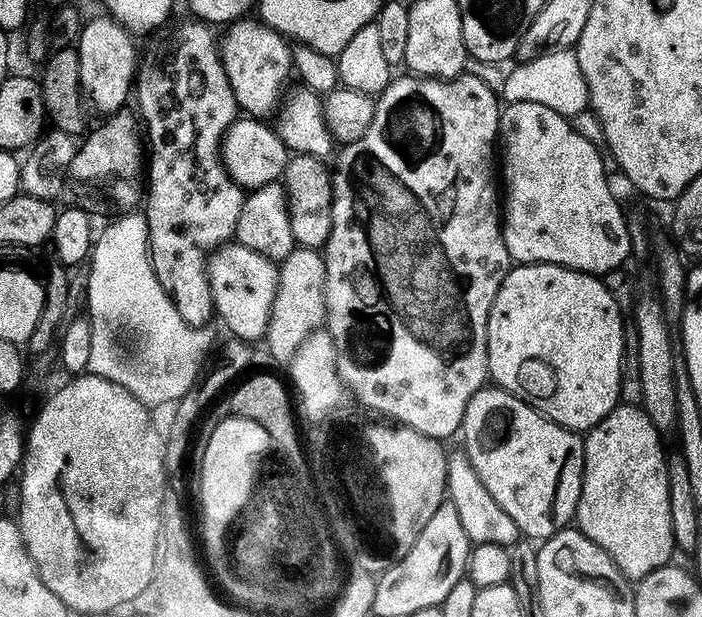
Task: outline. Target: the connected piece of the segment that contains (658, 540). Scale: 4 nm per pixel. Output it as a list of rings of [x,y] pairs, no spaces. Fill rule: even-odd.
[[[621,403],[620,407],[608,415],[606,420],[597,424],[595,428],[587,433],[586,443],[584,445],[584,485],[582,486],[582,494],[580,501],[576,507],[575,527],[580,530],[586,538],[590,538],[595,546],[600,546],[602,550],[606,550],[606,554],[610,554],[610,558],[615,562],[616,569],[629,582],[639,582],[648,580],[651,576],[659,576],[669,567],[668,564],[672,560],[672,555],[677,555],[678,549],[675,544],[673,529],[673,513],[670,503],[670,474],[668,473],[668,457],[669,453],[664,452],[664,444],[662,441],[662,433],[655,428],[650,420],[646,410],[639,404]]]

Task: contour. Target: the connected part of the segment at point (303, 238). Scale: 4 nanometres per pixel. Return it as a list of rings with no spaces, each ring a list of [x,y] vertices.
[[[289,151],[281,161],[278,183],[284,197],[287,198],[288,209],[290,210],[290,224],[294,230],[297,241],[302,244],[323,245],[328,236],[332,224],[332,165],[327,159],[320,157],[319,151],[298,152]]]

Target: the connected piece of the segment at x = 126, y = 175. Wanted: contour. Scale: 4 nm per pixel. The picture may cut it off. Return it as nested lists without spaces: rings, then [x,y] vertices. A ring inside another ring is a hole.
[[[128,108],[87,134],[88,138],[76,149],[60,188],[60,200],[67,207],[90,214],[119,216],[139,205],[142,198],[144,146],[140,144],[138,122]]]

